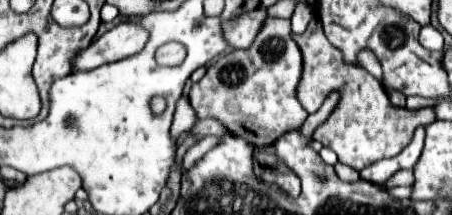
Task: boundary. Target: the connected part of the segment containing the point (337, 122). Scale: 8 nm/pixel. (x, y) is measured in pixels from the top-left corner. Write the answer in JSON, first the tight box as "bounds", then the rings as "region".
{"bounds":[293,17,435,171],"region":[[[313,17],[303,35],[293,35],[293,39],[301,47],[305,65],[301,83],[297,87],[297,98],[303,108],[311,114],[320,108],[331,91],[339,91],[341,95],[335,111],[313,133],[313,139],[333,149],[341,163],[359,171],[379,159],[395,157],[411,141],[417,127],[427,126],[431,121],[435,121],[431,107],[419,111],[395,107],[391,105],[383,84],[373,75],[369,75],[363,67],[345,65],[341,51],[325,39],[325,33],[321,31],[321,21],[317,17]]]}

